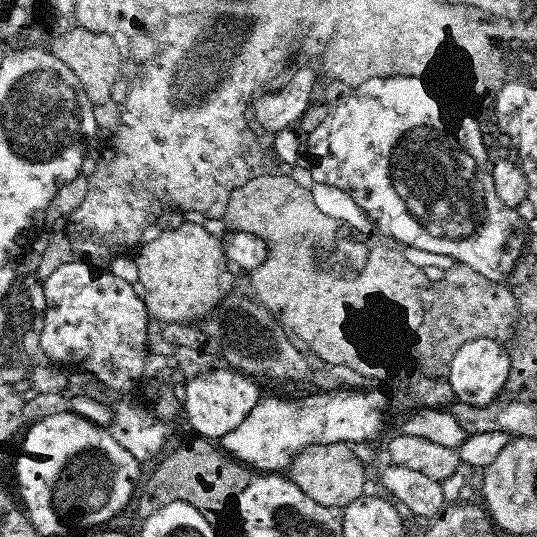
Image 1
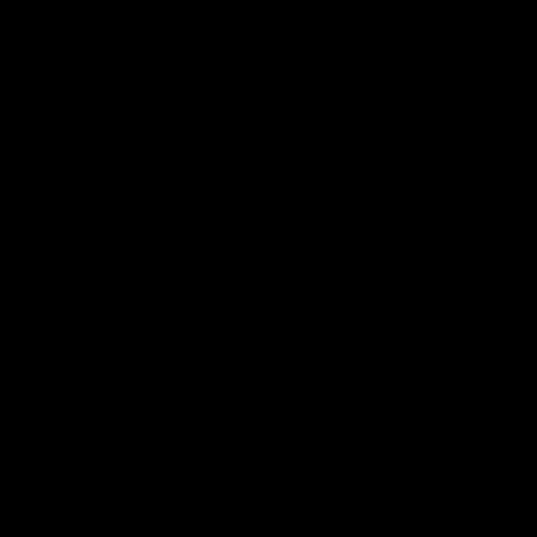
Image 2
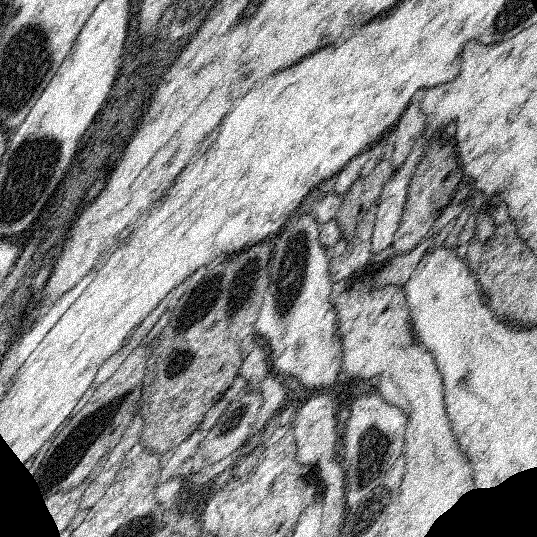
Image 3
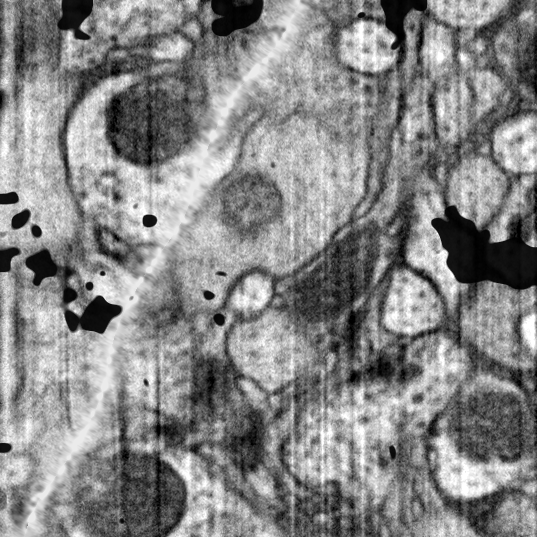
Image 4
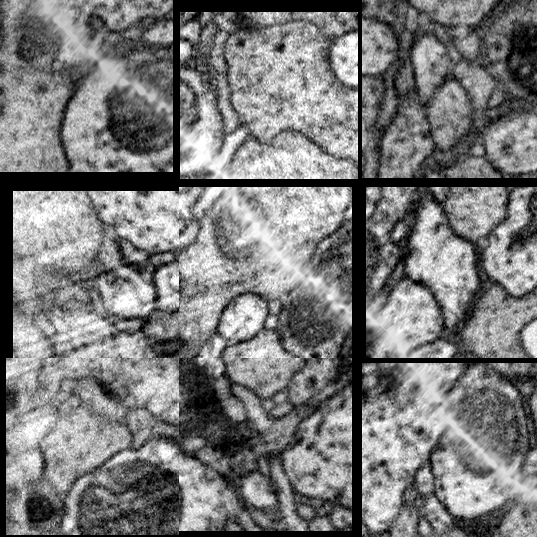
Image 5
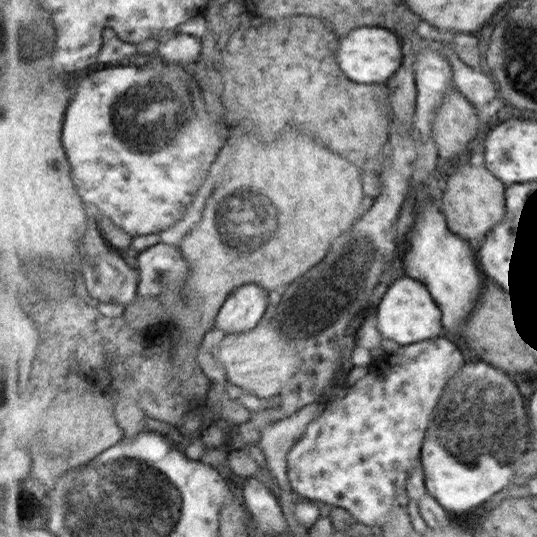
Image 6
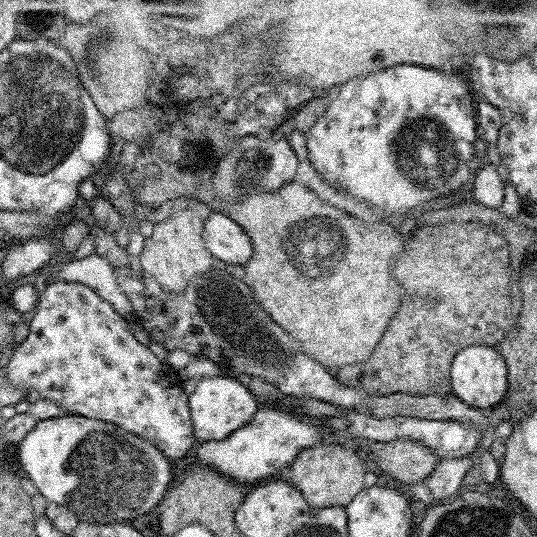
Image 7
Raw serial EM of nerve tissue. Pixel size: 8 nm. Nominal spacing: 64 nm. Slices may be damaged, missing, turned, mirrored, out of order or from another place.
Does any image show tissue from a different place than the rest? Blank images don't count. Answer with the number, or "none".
3

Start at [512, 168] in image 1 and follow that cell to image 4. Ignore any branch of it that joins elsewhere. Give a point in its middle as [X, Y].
[171, 49]

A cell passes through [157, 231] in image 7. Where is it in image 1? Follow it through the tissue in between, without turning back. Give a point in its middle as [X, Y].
[184, 273]

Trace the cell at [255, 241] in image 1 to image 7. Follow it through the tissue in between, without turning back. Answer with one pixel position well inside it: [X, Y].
[223, 240]

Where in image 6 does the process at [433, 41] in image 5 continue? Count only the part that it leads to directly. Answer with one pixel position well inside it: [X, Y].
[434, 77]

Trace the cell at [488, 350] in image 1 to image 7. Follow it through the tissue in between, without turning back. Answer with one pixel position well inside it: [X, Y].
[478, 377]

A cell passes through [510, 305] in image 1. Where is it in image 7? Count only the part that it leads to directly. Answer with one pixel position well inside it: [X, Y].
[456, 292]

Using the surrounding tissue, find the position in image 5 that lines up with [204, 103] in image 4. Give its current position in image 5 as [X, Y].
[200, 102]

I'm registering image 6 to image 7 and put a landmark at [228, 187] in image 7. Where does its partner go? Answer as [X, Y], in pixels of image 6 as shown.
[188, 311]

